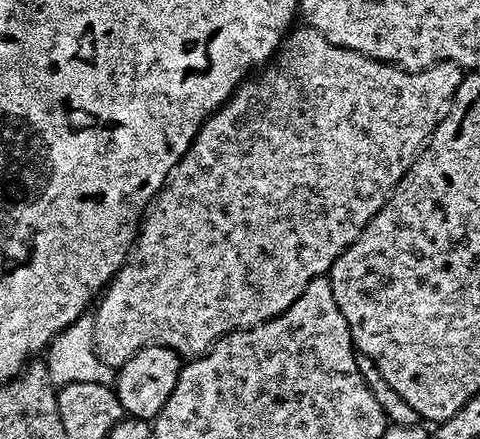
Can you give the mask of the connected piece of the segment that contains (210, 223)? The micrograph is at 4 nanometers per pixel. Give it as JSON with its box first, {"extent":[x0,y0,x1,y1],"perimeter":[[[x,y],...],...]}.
{"extent":[92,26,463,370],"perimeter":[[[300,26],[301,28],[294,27],[292,31],[286,35],[285,39],[281,41],[281,45],[277,47],[276,52],[273,53],[271,59],[260,69],[258,80],[254,78],[246,78],[237,85],[232,96],[213,113],[212,116],[206,118],[201,124],[201,129],[197,132],[197,137],[189,143],[189,148],[183,154],[183,158],[179,158],[177,165],[169,172],[169,176],[163,182],[163,186],[153,196],[153,201],[150,202],[148,208],[145,209],[145,215],[141,218],[141,223],[137,229],[137,239],[125,261],[121,265],[112,280],[109,281],[107,287],[104,289],[103,295],[100,297],[99,303],[96,305],[97,312],[92,313],[93,329],[95,330],[95,350],[99,354],[99,358],[108,368],[114,370],[121,368],[123,362],[127,358],[131,358],[139,349],[146,348],[152,344],[162,344],[165,348],[170,348],[171,351],[177,353],[182,358],[196,358],[204,356],[213,343],[226,336],[228,332],[235,332],[238,328],[254,328],[256,324],[262,324],[265,320],[275,318],[279,314],[283,314],[283,310],[287,310],[287,306],[291,306],[291,302],[295,302],[295,298],[299,298],[299,294],[303,294],[303,290],[312,280],[322,279],[328,273],[329,268],[335,262],[335,258],[339,258],[339,254],[345,248],[349,248],[359,238],[361,231],[367,226],[367,222],[371,222],[378,210],[387,202],[387,198],[395,190],[395,186],[403,178],[403,174],[413,161],[416,160],[417,155],[421,152],[422,148],[429,143],[429,137],[433,135],[437,124],[441,121],[442,115],[449,104],[453,101],[453,95],[457,92],[457,87],[461,84],[463,79],[463,69],[458,64],[453,64],[450,60],[442,60],[439,64],[433,64],[430,68],[418,68],[416,70],[406,70],[398,65],[388,63],[383,60],[376,60],[370,56],[365,56],[362,52],[356,52],[350,48],[340,48],[335,46],[327,38],[323,38],[323,34],[319,34],[319,30],[308,26]]]}

